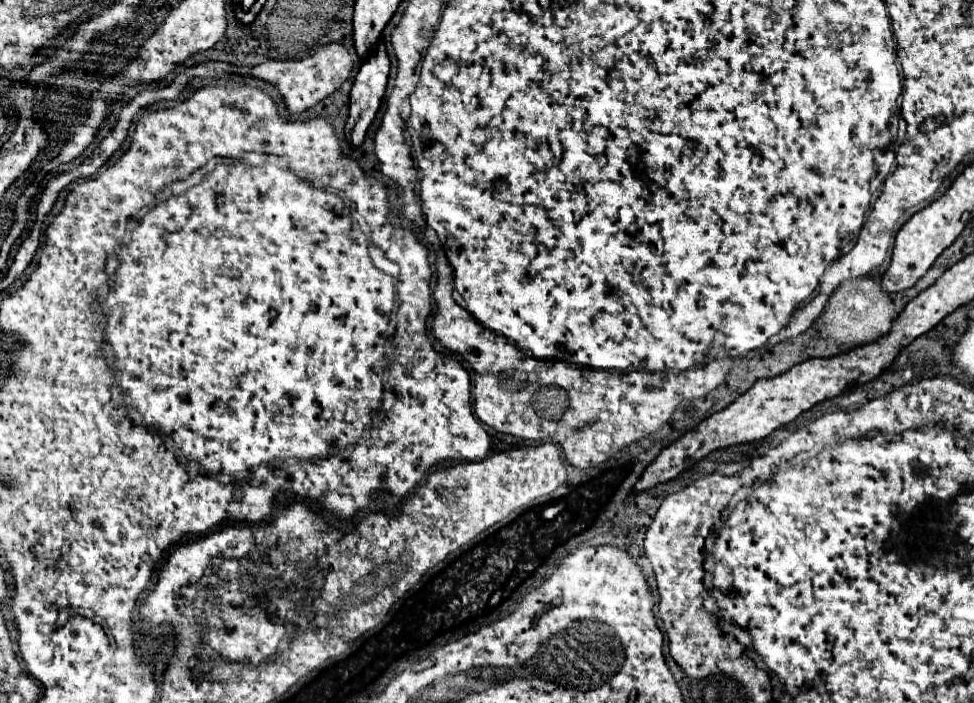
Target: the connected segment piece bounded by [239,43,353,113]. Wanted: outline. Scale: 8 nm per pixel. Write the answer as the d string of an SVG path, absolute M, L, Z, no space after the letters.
M331 43L319 49L311 57L305 57L299 61L265 61L253 67L249 73L239 73L239 75L271 83L279 91L289 113L303 113L315 107L325 97L329 97L335 89L339 89L339 85L349 77L351 67L353 67L353 59L349 51L341 43Z

